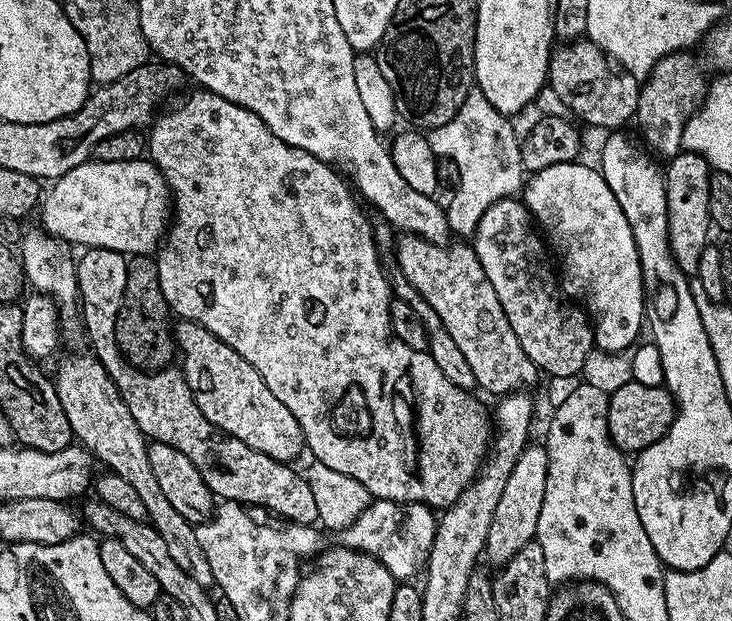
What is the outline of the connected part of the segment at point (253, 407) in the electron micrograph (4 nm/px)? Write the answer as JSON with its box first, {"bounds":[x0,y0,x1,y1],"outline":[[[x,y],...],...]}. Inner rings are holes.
{"bounds":[174,320,305,462],"outline":[[[180,320],[175,325],[174,344],[179,355],[180,352],[184,355],[182,371],[196,396],[198,410],[206,414],[213,429],[238,438],[238,442],[246,442],[250,450],[258,450],[275,460],[292,462],[300,451],[305,451],[298,418],[294,418],[294,414],[290,414],[290,410],[286,410],[286,406],[282,406],[282,402],[270,394],[270,386],[262,382],[262,374],[258,374],[258,370],[254,370],[254,366],[250,366],[242,354],[191,320]]]}

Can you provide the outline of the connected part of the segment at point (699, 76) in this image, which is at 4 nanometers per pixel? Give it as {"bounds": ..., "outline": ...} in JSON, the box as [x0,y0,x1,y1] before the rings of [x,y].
{"bounds":[634,51,710,158],"outline":[[[691,51],[672,52],[666,58],[662,58],[640,85],[638,110],[634,120],[644,127],[643,143],[653,153],[661,152],[664,158],[674,157],[681,152],[682,130],[688,117],[703,104],[705,94],[710,91],[709,81],[704,81],[703,62],[688,52]]]}

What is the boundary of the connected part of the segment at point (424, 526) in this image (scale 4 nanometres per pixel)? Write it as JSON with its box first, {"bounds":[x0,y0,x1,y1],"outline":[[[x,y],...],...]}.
{"bounds":[339,499,437,582],"outline":[[[373,499],[368,509],[339,533],[339,543],[374,557],[390,570],[395,580],[408,582],[419,568],[421,571],[427,565],[437,519],[437,513],[426,504],[399,504],[393,500]]]}

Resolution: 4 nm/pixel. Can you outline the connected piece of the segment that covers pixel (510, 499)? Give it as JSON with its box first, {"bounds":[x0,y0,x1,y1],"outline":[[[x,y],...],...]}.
{"bounds":[484,443,548,566],"outline":[[[529,443],[522,450],[510,478],[506,478],[506,487],[502,498],[494,509],[494,518],[490,521],[490,532],[486,534],[484,547],[487,559],[492,559],[496,566],[503,566],[522,546],[533,543],[536,538],[538,514],[542,514],[542,498],[546,498],[546,470],[548,469],[548,449],[543,443]]]}

